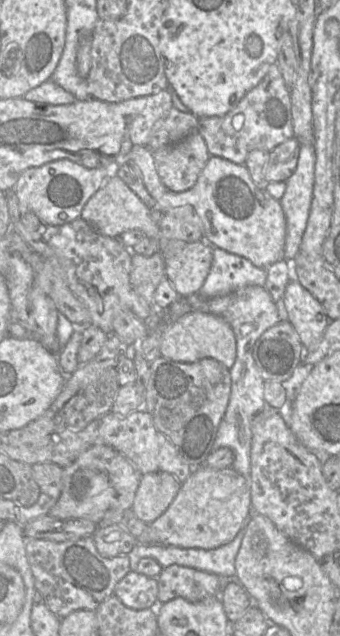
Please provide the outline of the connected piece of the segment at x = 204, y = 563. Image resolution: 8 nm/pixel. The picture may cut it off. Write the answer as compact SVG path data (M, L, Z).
M244 525L231 542L210 550L137 543L128 555L134 559L153 558L162 567L180 565L216 574L223 580L232 580L236 574L235 558L245 530Z

